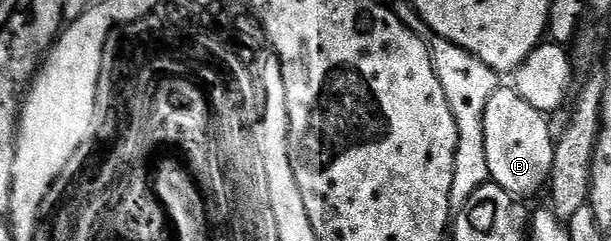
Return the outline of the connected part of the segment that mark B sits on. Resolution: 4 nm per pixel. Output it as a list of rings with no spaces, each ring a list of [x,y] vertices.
[[[499,86],[485,107],[484,129],[485,129],[485,150],[488,158],[488,169],[491,182],[500,186],[502,190],[518,199],[526,199],[526,196],[532,195],[545,188],[549,175],[551,173],[552,159],[555,157],[555,136],[548,123],[549,118],[542,114],[527,100],[514,90],[513,86]]]

